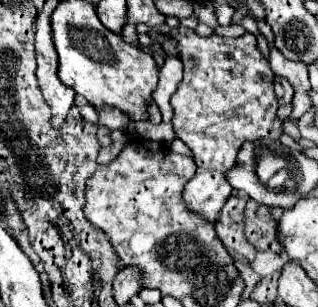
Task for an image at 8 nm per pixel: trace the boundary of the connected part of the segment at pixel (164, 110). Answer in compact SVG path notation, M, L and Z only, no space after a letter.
M167 56L165 64L161 68L161 74L159 74L157 92L153 96L155 104L159 106L159 110L163 114L163 122L171 122L171 118L173 118L173 108L171 108L169 100L175 94L181 78L183 78L183 62L175 56Z

